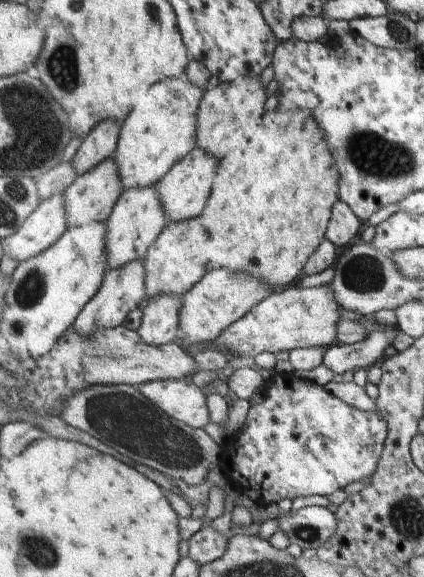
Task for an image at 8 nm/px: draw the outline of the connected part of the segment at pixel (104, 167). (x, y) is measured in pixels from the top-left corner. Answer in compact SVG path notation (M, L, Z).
M111 156L101 161L94 169L80 174L65 190L67 229L80 227L91 221L106 221L111 216L116 202L122 196L124 186L118 173L118 162Z

